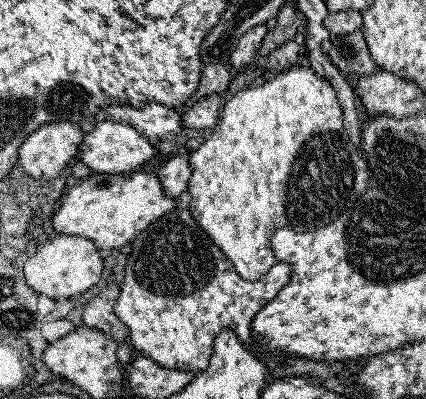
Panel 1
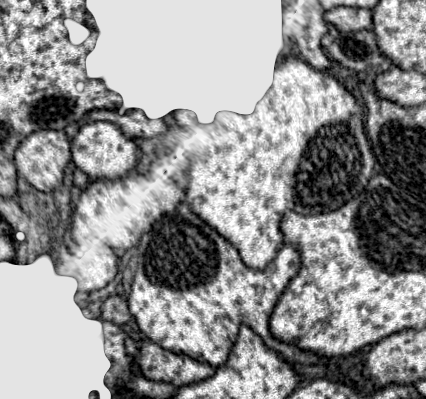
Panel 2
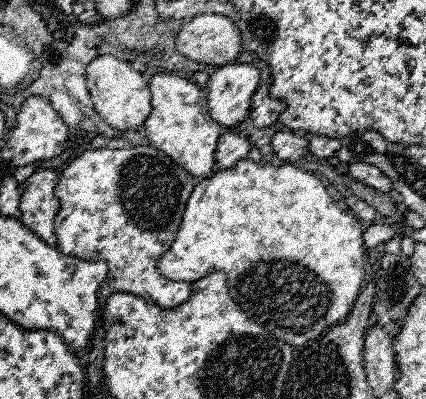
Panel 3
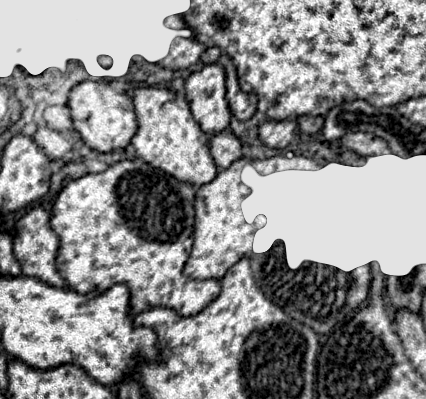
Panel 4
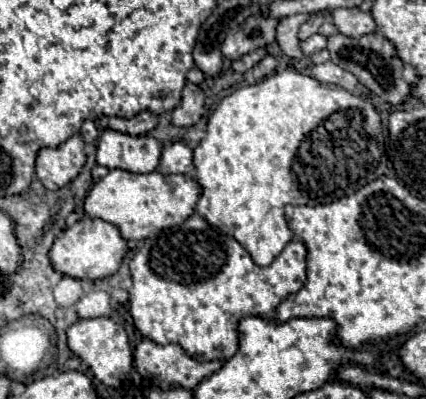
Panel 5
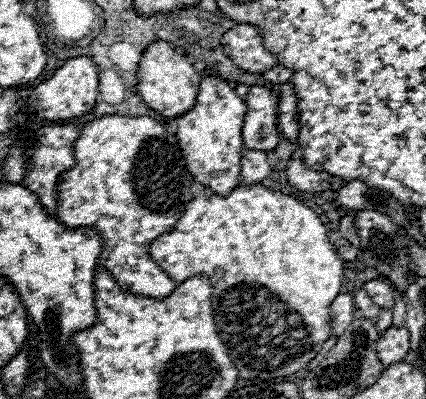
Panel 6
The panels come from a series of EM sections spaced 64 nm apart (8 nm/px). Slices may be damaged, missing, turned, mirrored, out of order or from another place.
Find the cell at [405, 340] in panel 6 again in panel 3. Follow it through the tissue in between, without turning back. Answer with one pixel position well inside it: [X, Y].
[422, 263]

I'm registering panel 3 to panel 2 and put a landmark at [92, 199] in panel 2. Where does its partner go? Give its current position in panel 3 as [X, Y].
[188, 88]

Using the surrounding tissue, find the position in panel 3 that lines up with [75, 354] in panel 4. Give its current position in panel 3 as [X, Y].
[57, 324]

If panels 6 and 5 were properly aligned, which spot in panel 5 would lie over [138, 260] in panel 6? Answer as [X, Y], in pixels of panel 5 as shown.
[274, 274]

